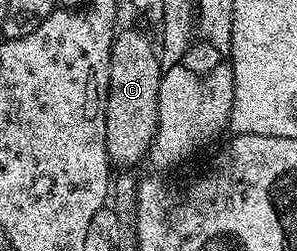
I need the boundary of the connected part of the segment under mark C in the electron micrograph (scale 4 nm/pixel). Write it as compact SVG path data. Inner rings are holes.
M136 27L117 30L112 37L110 85L106 113L106 149L109 160L120 169L144 163L158 129L158 85L160 57L157 48Z

